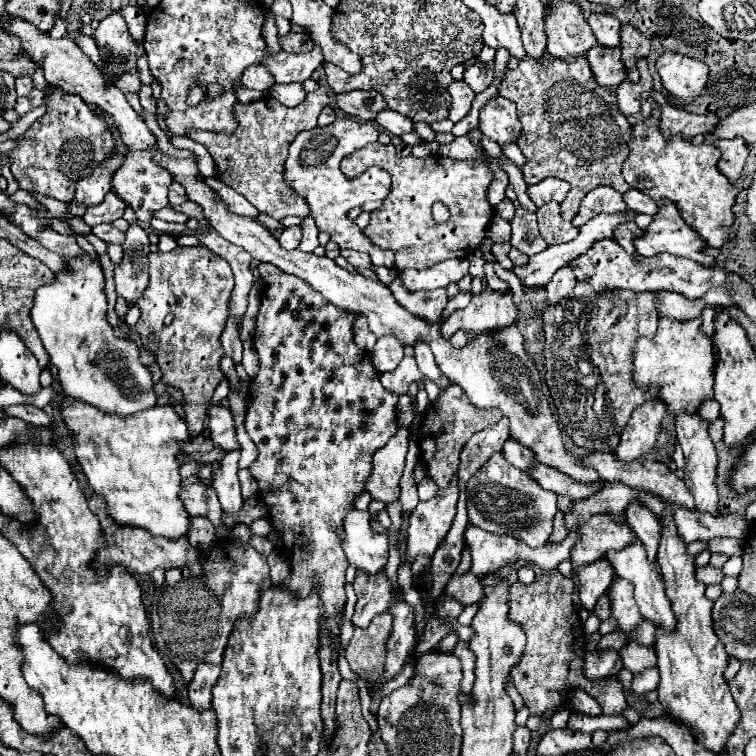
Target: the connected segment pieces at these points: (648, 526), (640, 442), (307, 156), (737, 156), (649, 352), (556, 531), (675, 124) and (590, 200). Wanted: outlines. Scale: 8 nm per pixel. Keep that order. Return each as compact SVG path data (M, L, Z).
M638 502L628 506L626 520L632 526L632 530L638 534L640 542L644 544L644 548L648 552L648 562L656 564L656 550L658 550L658 542L660 542L660 536L662 536L660 520Z
M644 402L640 410L632 412L630 422L624 428L622 440L614 454L622 462L632 462L644 456L662 434L662 420L666 416L666 404L660 402Z
M338 118L330 126L324 126L324 128L316 126L314 130L300 132L288 150L288 158L284 164L284 182L286 182L286 186L290 186L290 190L300 194L308 202L310 214L316 220L318 230L330 234L330 240L336 242L340 250L350 248L350 250L366 252L373 265L394 269L395 253L370 244L370 240L362 234L362 230L356 226L356 222L348 218L350 208L362 206L364 202L370 202L370 200L384 200L388 196L390 174L378 166L372 166L372 168L364 170L360 176L348 178L340 170L340 162L348 154L352 154L358 148L364 148L376 140L378 140L378 130L370 122L358 122L352 118Z
M734 138L734 140L720 140L718 148L722 152L722 158L718 162L720 172L724 172L732 182L740 178L744 162L748 158L748 148L746 142L742 138Z
M662 318L654 338L638 338L636 350L632 350L632 380L640 390L660 386L660 398L668 404L670 414L694 412L702 398L712 396L712 342L700 332L700 318L692 322L676 322Z
M558 510L554 518L553 533L548 539L548 543L553 544L561 542L570 533L564 526L563 517L563 513L560 510Z
M655 89L650 95L661 105L662 120L658 128L666 140L672 136L684 136L686 140L692 140L696 134L706 134L708 130L712 130L712 126L718 122L716 114L700 116L700 114L692 114L692 112L668 106L664 95Z
M598 186L584 196L580 204L580 212L574 216L572 224L580 228L592 218L592 214L600 214L600 212L612 214L612 212L624 212L624 210L626 210L626 202L622 194L618 194L610 186Z

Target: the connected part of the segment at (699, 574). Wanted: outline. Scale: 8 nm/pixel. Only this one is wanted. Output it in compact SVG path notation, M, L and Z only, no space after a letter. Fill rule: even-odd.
M704 566L704 568L696 568L696 578L704 584L720 584L720 580L724 578L722 570L720 568L714 568L714 566Z

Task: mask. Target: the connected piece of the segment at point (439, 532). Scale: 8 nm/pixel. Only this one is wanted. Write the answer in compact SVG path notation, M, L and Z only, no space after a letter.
M452 478L452 484L446 490L440 490L432 500L418 502L410 514L406 562L412 564L416 556L430 556L446 538L452 518L456 514L458 500L458 478Z

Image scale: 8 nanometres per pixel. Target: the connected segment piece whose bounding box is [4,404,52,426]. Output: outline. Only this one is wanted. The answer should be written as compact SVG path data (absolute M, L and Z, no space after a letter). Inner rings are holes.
M30 404L8 406L8 408L4 408L4 414L22 418L22 420L26 420L26 422L36 422L36 426L48 426L48 424L52 424L52 418L48 418L40 408L30 406Z

